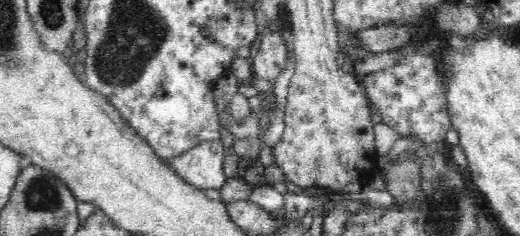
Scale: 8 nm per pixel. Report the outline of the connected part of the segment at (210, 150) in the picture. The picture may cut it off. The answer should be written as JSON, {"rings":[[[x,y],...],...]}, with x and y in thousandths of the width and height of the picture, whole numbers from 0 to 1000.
{"rings":[[[398,597],[331,661],[319,691],[338,746],[377,805],[421,805],[438,746],[431,733],[433,640],[425,597]]]}

